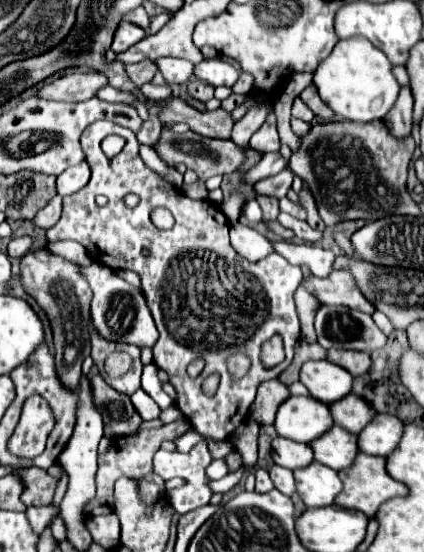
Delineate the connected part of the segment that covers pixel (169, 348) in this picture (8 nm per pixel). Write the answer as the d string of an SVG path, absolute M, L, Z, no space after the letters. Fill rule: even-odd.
M95 121L81 133L81 149L85 153L85 161L91 167L91 179L83 191L77 191L71 197L63 197L61 219L51 229L47 229L47 239L49 241L73 239L87 249L87 253L93 261L99 261L111 269L117 269L117 267L131 269L141 277L143 295L147 299L147 305L151 309L151 315L153 315L157 331L159 331L159 339L153 345L153 363L169 375L169 383L177 391L177 407L191 421L195 431L201 435L207 435L215 441L225 441L247 417L247 411L255 399L255 391L257 391L259 383L279 377L279 373L293 359L293 347L299 341L299 331L301 331L293 295L303 279L301 269L289 265L287 259L281 257L279 253L273 253L257 263L251 263L251 261L239 257L229 243L229 235L227 235L229 222L227 217L219 211L219 207L215 207L209 201L195 201L195 199L185 197L181 193L181 189L173 187L169 181L165 181L161 175L157 175L153 169L149 169L139 155L139 143L131 129L119 127L111 121ZM107 135L119 135L125 139L125 147L115 157L107 157L101 149L101 141ZM129 193L135 193L139 197L139 203L133 209L125 205L125 195L129 195ZM97 195L105 195L109 199L107 205L99 207L95 203ZM155 207L167 207L173 213L175 225L171 229L161 231L151 223L149 213ZM143 249L147 249L149 255L145 255ZM273 335L283 337L285 359L279 365L267 369L261 363L261 345L263 345L263 341L269 341ZM237 351L247 353L253 361L253 367L249 369L249 373L243 379L231 381L229 371L225 367L225 359ZM197 357L205 359L207 367L197 379L191 379L187 375L187 363L191 363ZM211 373L219 373L221 379L219 379L219 387L217 387L215 395L209 397L203 393L203 381Z

